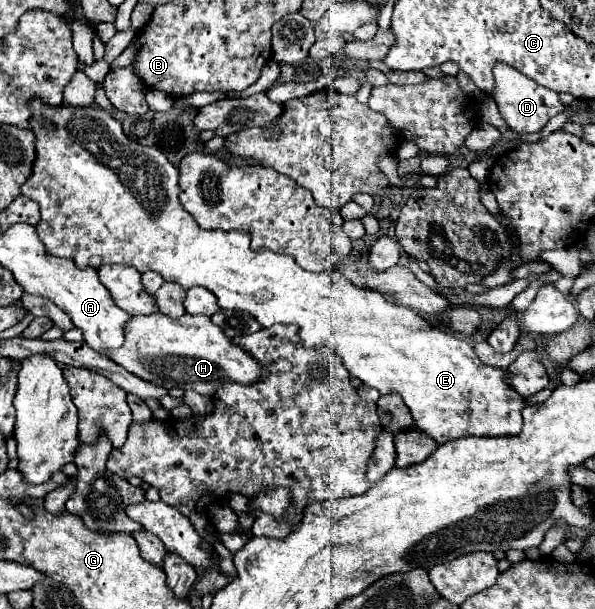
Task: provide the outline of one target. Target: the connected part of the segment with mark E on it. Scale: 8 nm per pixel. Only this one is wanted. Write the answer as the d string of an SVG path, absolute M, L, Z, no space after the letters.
M64 103L60 107L46 107L42 119L50 121L54 127L48 129L38 119L28 119L22 125L36 135L36 159L32 175L22 185L22 195L40 205L42 219L36 225L36 233L48 253L70 257L80 267L98 269L100 265L122 263L136 267L140 273L156 271L164 281L174 281L184 289L204 287L216 295L222 309L248 311L262 327L296 323L306 347L328 343L342 357L352 377L378 389L380 395L398 393L420 431L430 435L436 443L468 435L510 437L520 433L524 399L516 399L516 391L506 383L508 371L484 365L466 341L438 327L430 327L416 311L386 301L382 293L354 287L338 271L304 271L288 255L272 251L254 253L248 233L202 229L178 201L178 169L158 149L128 139L120 121L114 119L110 111L92 105L74 107Z

